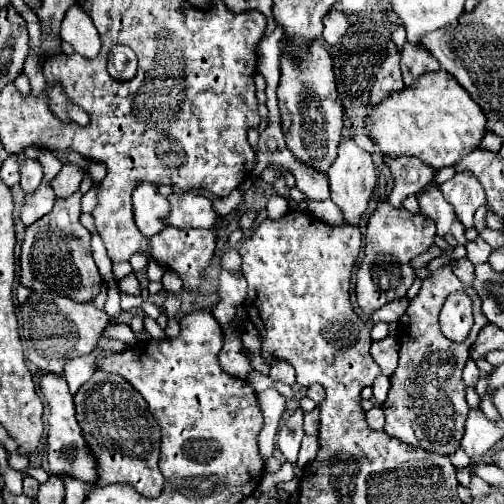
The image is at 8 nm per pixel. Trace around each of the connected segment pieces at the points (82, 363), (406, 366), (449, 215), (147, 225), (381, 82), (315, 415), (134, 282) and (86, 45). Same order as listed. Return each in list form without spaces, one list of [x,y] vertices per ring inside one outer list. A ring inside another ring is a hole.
[[[97,348],[89,355],[68,359],[64,366],[64,375],[72,395],[87,382],[95,370],[95,358],[101,350]]]
[[[447,266],[435,268],[425,280],[419,294],[411,300],[407,312],[401,317],[398,333],[403,338],[399,350],[399,366],[391,376],[391,390],[383,404],[383,412],[387,416],[385,432],[393,438],[399,438],[405,444],[413,444],[417,448],[451,456],[463,438],[465,418],[469,414],[469,406],[465,402],[465,384],[461,372],[465,362],[469,360],[469,348],[473,346],[477,334],[487,326],[485,316],[481,314],[481,302],[477,302],[477,294],[467,284],[461,284],[459,278]],[[463,290],[473,300],[473,318],[475,324],[461,344],[451,342],[449,348],[443,348],[443,334],[439,330],[439,312],[451,292]]]
[[[431,186],[419,196],[419,208],[421,208],[421,214],[429,216],[435,222],[439,236],[451,232],[459,244],[467,242],[463,224],[457,220],[453,206],[443,198],[439,186]]]
[[[139,182],[133,190],[133,216],[145,238],[151,238],[165,228],[167,212],[169,202],[157,192],[157,186],[151,182]]]
[[[389,40],[387,56],[385,56],[379,72],[375,74],[375,82],[371,86],[369,106],[377,106],[391,92],[403,90],[403,78],[401,78],[401,70],[399,70],[399,60],[401,60],[401,54],[399,54],[395,42]]]
[[[315,408],[313,412],[307,412],[305,414],[305,434],[317,434],[317,428],[319,428],[319,410]]]
[[[125,276],[121,282],[119,282],[119,288],[125,292],[125,294],[135,294],[139,296],[141,294],[141,286],[139,286],[139,280],[133,276]]]
[[[73,4],[65,14],[65,22],[61,24],[61,38],[69,42],[73,50],[85,58],[95,58],[101,50],[97,28],[77,4]]]

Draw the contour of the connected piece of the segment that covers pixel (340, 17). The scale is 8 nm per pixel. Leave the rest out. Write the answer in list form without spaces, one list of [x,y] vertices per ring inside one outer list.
[[[329,10],[329,14],[325,14],[325,18],[323,18],[323,40],[325,40],[325,44],[329,44],[329,46],[337,44],[347,28],[349,28],[347,16],[339,10]]]

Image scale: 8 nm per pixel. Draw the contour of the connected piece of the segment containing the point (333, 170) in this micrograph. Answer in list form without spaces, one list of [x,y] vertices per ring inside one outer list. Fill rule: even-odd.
[[[353,140],[341,142],[337,158],[327,172],[327,178],[329,178],[329,188],[331,188],[331,200],[339,206],[345,224],[359,226],[359,218],[367,210],[367,202],[375,188],[375,166],[373,166],[371,154],[361,150]]]

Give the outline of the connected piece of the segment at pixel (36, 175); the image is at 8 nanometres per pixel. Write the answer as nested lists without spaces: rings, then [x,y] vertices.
[[[25,158],[21,162],[21,186],[27,194],[31,194],[33,190],[37,190],[37,186],[41,184],[43,178],[43,168],[37,160],[29,160]]]

